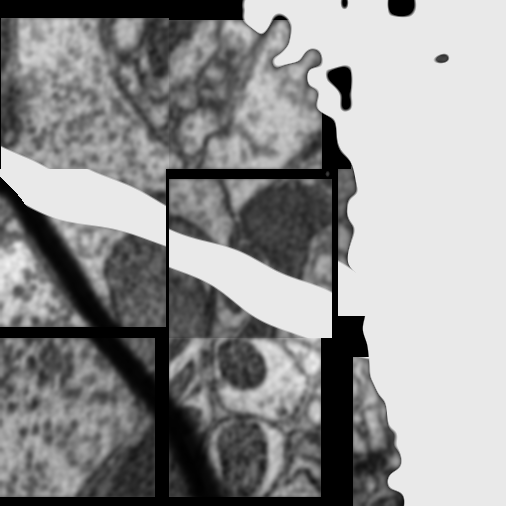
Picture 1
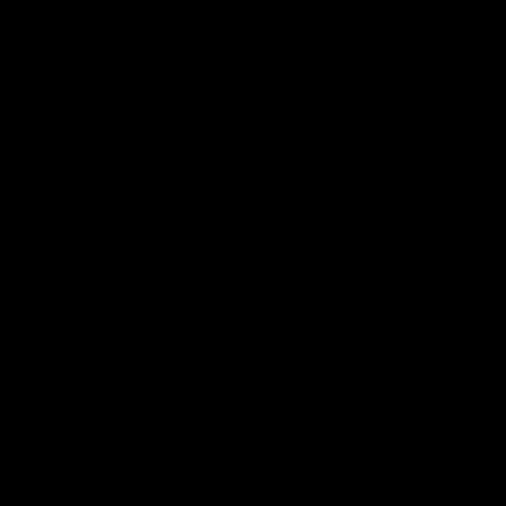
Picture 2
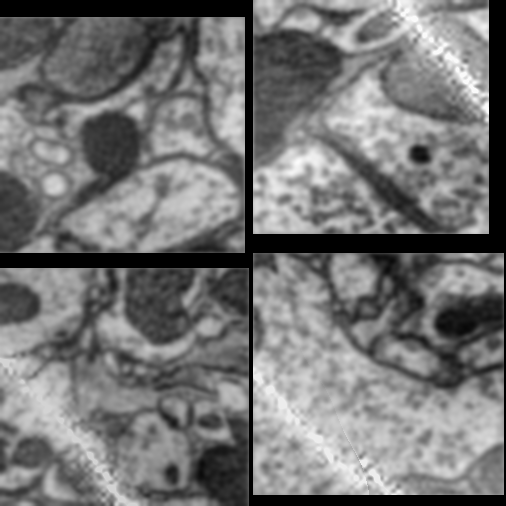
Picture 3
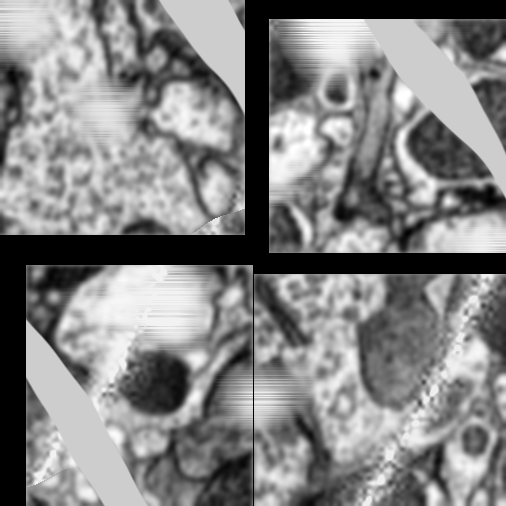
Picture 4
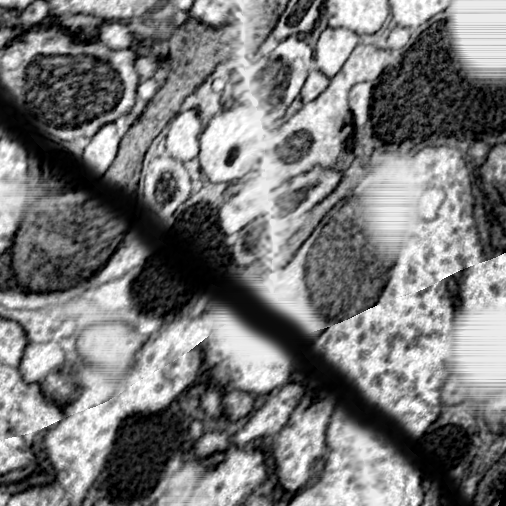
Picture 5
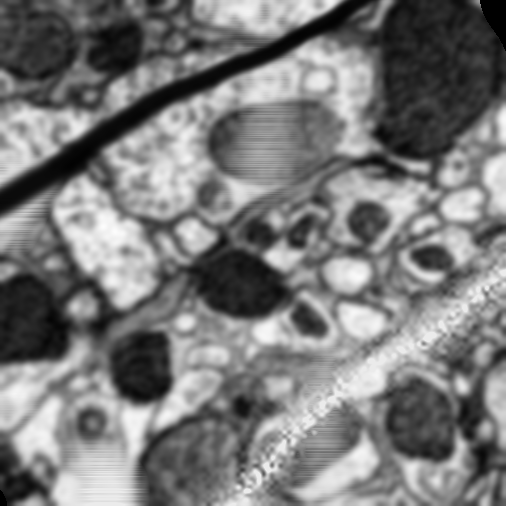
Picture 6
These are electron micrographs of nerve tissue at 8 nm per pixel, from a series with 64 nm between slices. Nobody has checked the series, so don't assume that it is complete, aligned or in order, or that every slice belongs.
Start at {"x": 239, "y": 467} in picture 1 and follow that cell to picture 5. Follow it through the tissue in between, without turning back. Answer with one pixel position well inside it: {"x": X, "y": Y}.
{"x": 268, "y": 87}

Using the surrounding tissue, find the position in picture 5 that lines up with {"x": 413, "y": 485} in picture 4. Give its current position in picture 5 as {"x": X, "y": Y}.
{"x": 373, "y": 121}

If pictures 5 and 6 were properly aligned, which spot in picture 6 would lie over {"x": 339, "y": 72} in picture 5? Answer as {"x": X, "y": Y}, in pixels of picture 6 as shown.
{"x": 445, "y": 195}

